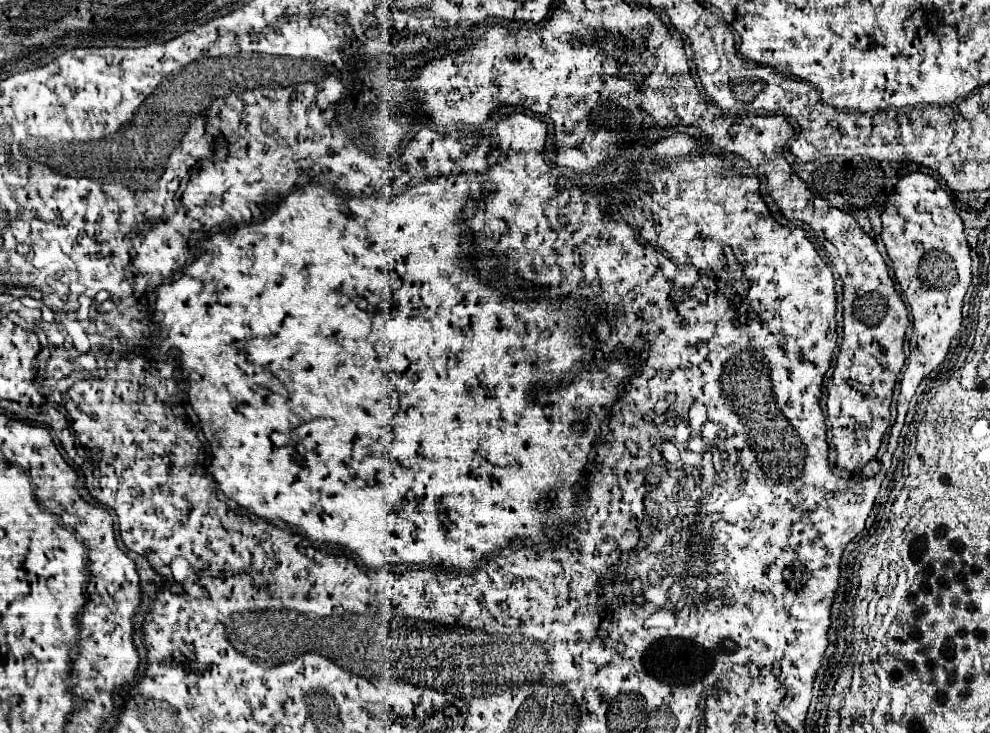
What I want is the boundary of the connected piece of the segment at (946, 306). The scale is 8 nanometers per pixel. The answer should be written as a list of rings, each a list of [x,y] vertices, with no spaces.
[[[912,172],[896,184],[894,200],[882,212],[882,242],[894,264],[892,266],[894,276],[908,302],[907,304],[901,292],[896,290],[908,310],[908,328],[904,332],[902,350],[898,350],[898,372],[896,372],[896,378],[898,378],[898,374],[902,374],[900,377],[900,408],[902,408],[902,400],[906,400],[906,395],[907,400],[911,399],[920,382],[946,358],[950,342],[960,330],[962,300],[966,296],[968,284],[972,278],[970,254],[968,254],[964,224],[952,204],[952,198],[946,194],[946,190],[940,188],[940,184],[932,176],[922,174],[922,172]]]

